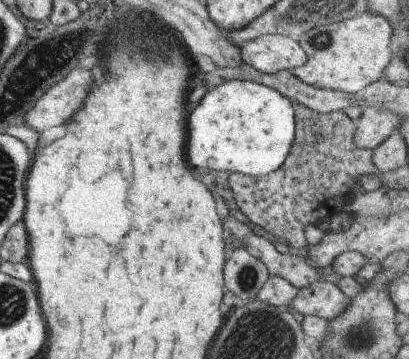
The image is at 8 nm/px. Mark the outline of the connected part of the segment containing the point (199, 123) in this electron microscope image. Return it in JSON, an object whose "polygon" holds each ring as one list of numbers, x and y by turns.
{"polygon":[[230,79,208,90,188,116,188,160,196,168,245,174,249,178,274,173,286,160,296,136,293,101,269,86,254,81]]}

